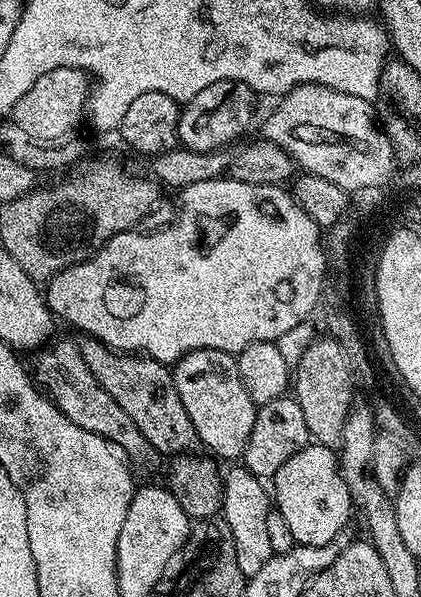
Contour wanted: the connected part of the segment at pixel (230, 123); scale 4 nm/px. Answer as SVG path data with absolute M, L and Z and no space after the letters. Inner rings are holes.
M216 81L211 83L211 87L203 87L203 91L199 91L199 95L195 95L189 101L184 102L177 128L178 142L184 148L200 153L229 147L229 144L248 127L249 120L253 117L253 100L255 100L253 89L238 81Z

